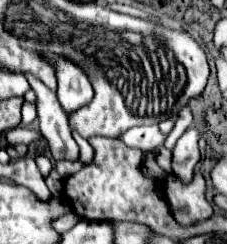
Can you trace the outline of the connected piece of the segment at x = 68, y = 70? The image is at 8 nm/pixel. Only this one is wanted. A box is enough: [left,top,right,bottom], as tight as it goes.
[45,54,93,114]

